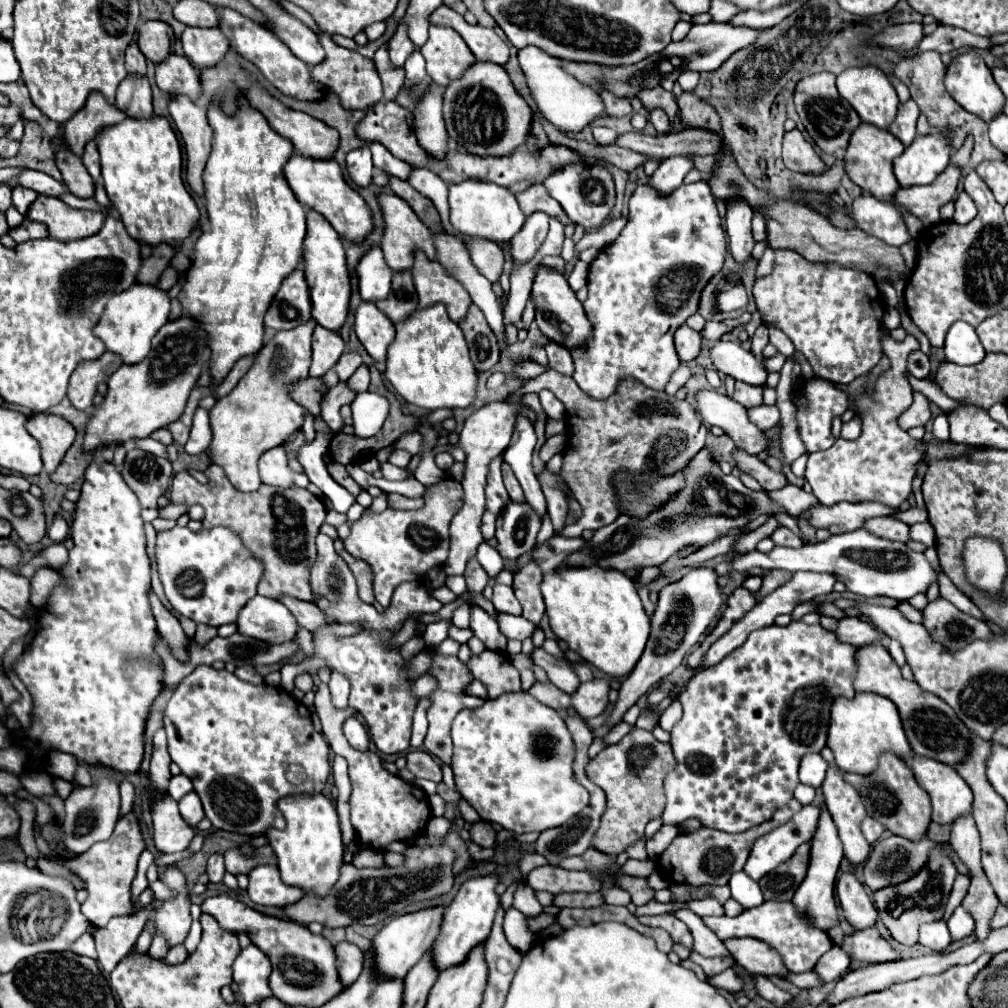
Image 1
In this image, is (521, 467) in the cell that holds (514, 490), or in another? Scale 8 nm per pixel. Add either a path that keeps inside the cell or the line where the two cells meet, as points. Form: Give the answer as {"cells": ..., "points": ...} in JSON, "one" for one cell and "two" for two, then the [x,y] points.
{"cells":"two","points":[[503,463],[506,463],[511,468],[513,475],[518,479],[525,496],[525,503]]}

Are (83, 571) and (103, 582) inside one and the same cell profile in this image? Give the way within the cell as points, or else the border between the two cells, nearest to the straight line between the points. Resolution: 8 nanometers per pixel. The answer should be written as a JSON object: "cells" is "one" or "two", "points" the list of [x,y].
{"cells":"one","points":[[94,577]]}

